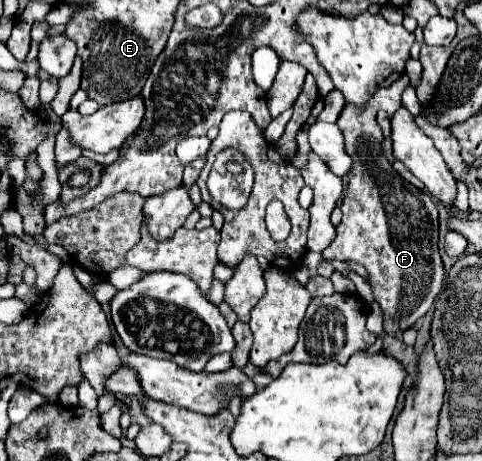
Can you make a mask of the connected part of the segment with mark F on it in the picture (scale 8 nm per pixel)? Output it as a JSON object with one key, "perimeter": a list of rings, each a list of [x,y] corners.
{"perimeter":[[[402,75],[398,81],[392,83],[388,89],[378,89],[374,97],[366,103],[366,107],[358,109],[356,105],[346,105],[344,111],[338,117],[338,127],[346,139],[346,153],[352,157],[352,167],[346,175],[346,189],[342,195],[342,221],[336,225],[336,239],[330,243],[330,249],[324,251],[324,259],[352,259],[366,267],[368,271],[368,283],[372,285],[372,293],[376,303],[382,309],[384,315],[384,333],[396,335],[398,331],[410,329],[420,317],[428,313],[432,307],[436,295],[442,289],[444,279],[444,267],[440,261],[438,251],[438,209],[432,201],[432,197],[426,191],[416,189],[414,185],[406,183],[390,165],[390,161],[382,155],[382,131],[376,123],[376,113],[380,109],[384,111],[396,111],[402,103],[402,91],[408,87],[408,77]]]}

